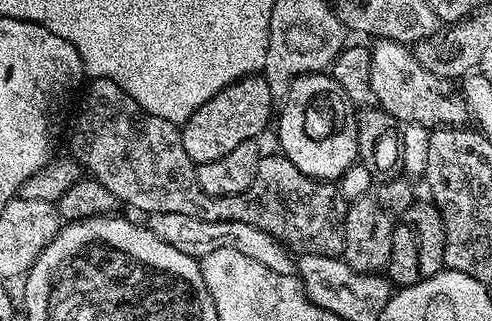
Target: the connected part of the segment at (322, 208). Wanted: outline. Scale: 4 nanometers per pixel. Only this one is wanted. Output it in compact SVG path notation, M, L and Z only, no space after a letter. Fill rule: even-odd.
M93 79L91 83L88 89L83 89L84 97L80 100L80 109L77 110L76 121L72 124L72 137L68 140L67 151L81 169L91 179L102 182L102 186L106 186L106 190L110 190L110 194L114 194L114 198L118 198L121 205L129 204L130 207L144 212L143 214L190 214L190 218L206 222L246 222L246 226L258 226L258 230L264 230L266 234L282 242L297 257L343 257L344 219L348 213L349 201L342 198L335 183L315 180L302 174L302 170L298 170L298 166L294 166L294 162L290 162L282 154L264 154L258 162L254 182L250 182L250 186L242 190L242 194L206 194L202 186L198 186L196 165L192 163L186 150L182 150L180 128L177 125L142 110L142 106L138 106L138 102L134 102L134 98L130 98L130 94L126 94L126 90L122 90L122 86L112 80Z

